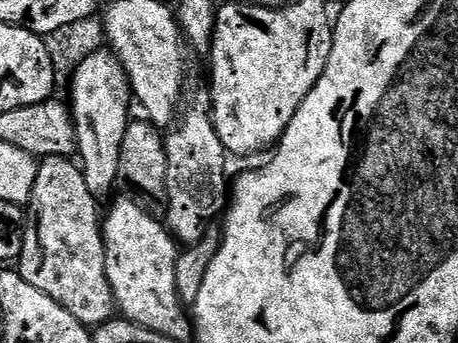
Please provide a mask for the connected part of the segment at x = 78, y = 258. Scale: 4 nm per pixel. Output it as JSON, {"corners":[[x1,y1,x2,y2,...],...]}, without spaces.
{"corners":[[67,157,42,160,37,169,37,181,33,181,29,210,25,215,23,252,17,260,19,274,29,281,29,285,33,285,33,289,41,289,41,293,53,297,53,301,73,313,77,321,88,325,105,323,113,315,111,286,105,273,103,233,100,218,95,217,95,203,96,196,89,193,78,162]]}

